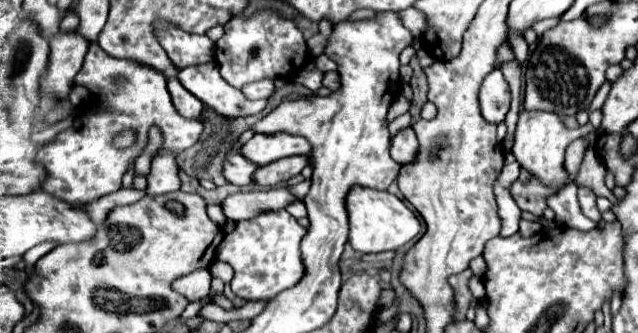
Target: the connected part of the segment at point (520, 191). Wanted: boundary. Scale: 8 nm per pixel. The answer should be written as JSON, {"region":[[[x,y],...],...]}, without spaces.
{"region":[[[531,176],[531,184],[522,184],[520,181],[515,181],[510,186],[510,194],[512,194],[512,198],[516,200],[516,204],[522,212],[542,216],[542,212],[546,208],[546,196],[554,194],[554,190],[542,186],[542,182]]]}

